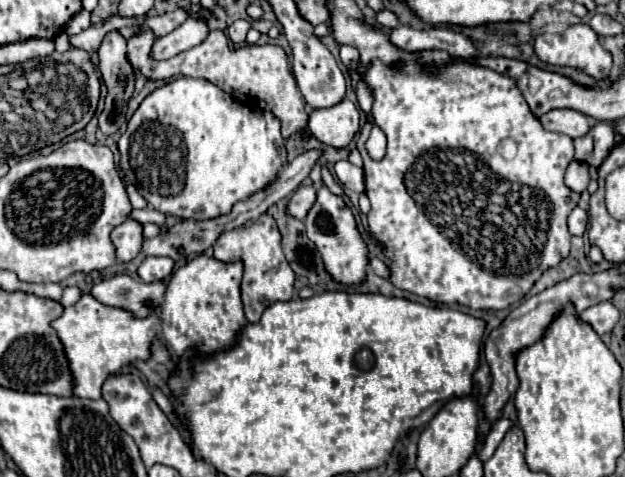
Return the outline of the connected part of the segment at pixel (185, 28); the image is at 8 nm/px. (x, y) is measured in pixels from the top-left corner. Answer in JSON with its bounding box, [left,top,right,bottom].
[150,18,208,60]

